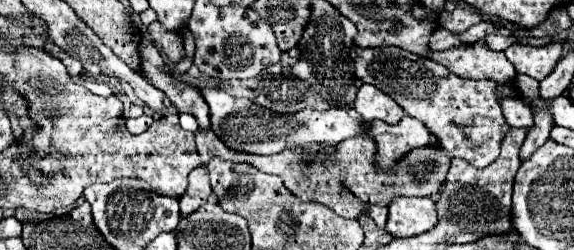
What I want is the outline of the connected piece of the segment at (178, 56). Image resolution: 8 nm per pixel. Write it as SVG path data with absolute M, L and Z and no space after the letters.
M158 21L148 27L148 33L150 33L150 35L154 37L154 41L162 47L162 51L168 55L170 63L182 61L182 59L186 57L184 41L182 41L182 37L180 37L178 33L170 33L170 35L168 35L168 31L164 29L164 25L158 23Z

